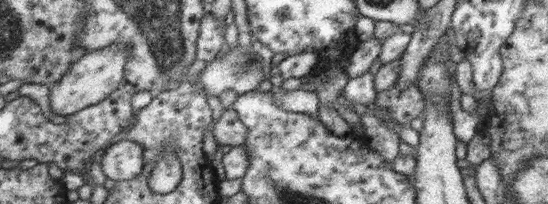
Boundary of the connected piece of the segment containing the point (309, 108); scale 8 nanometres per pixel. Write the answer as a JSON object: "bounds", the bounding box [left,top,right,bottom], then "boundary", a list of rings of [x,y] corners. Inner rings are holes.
{"bounds":[269,65,319,117],"boundary":[[[277,65],[271,66],[269,71],[269,93],[272,101],[280,105],[281,109],[291,113],[304,113],[309,117],[317,117],[317,107],[319,102],[315,92],[307,90],[283,90],[280,85],[283,79],[277,71]]]}

